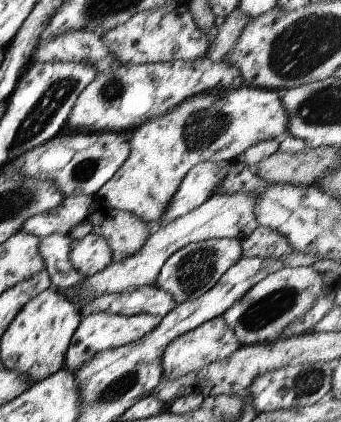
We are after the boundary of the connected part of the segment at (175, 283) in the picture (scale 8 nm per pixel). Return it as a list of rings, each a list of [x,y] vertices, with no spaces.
[[[216,239],[190,243],[173,252],[160,267],[156,275],[154,286],[167,292],[176,304],[194,300],[207,290],[233,264],[240,260],[241,243],[237,239]]]

